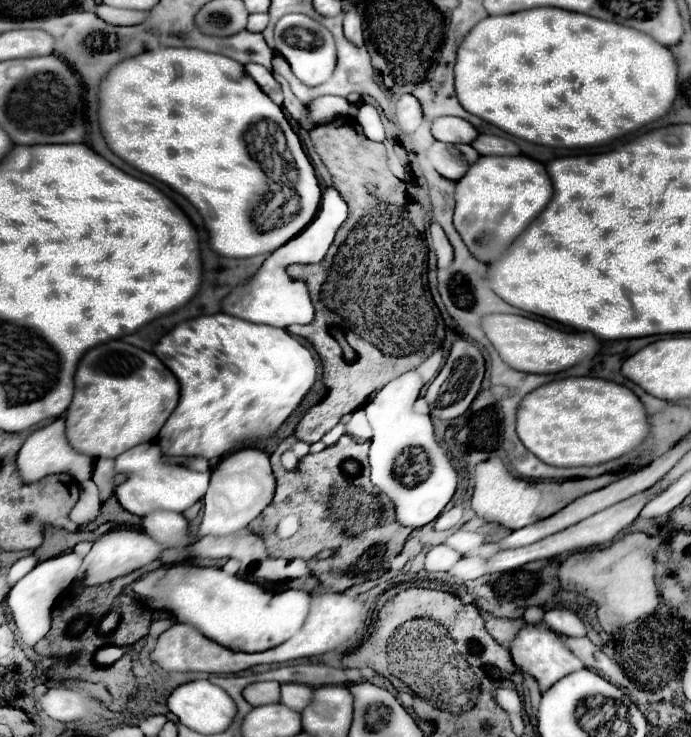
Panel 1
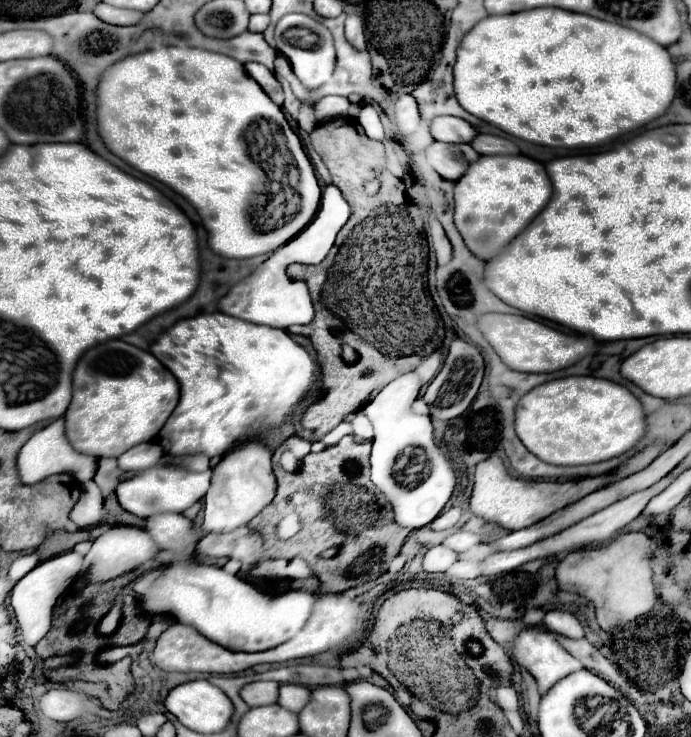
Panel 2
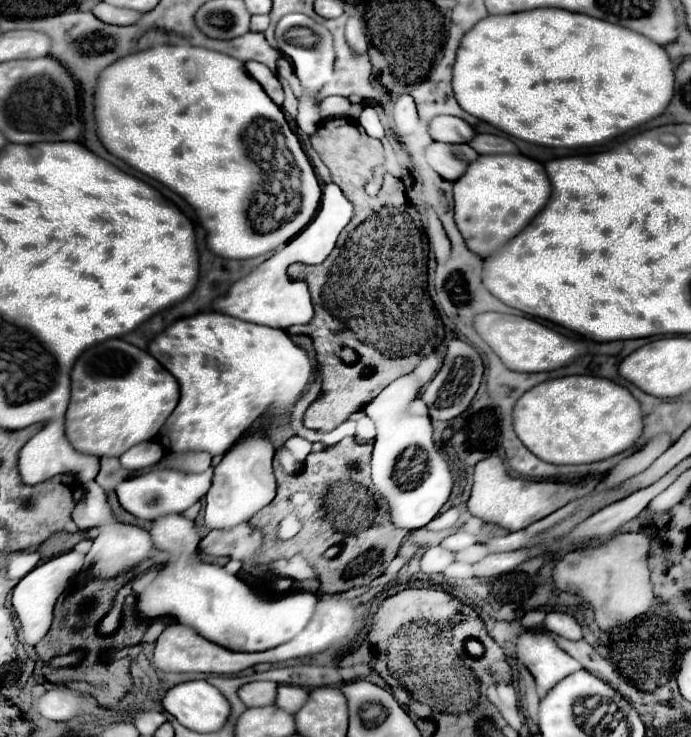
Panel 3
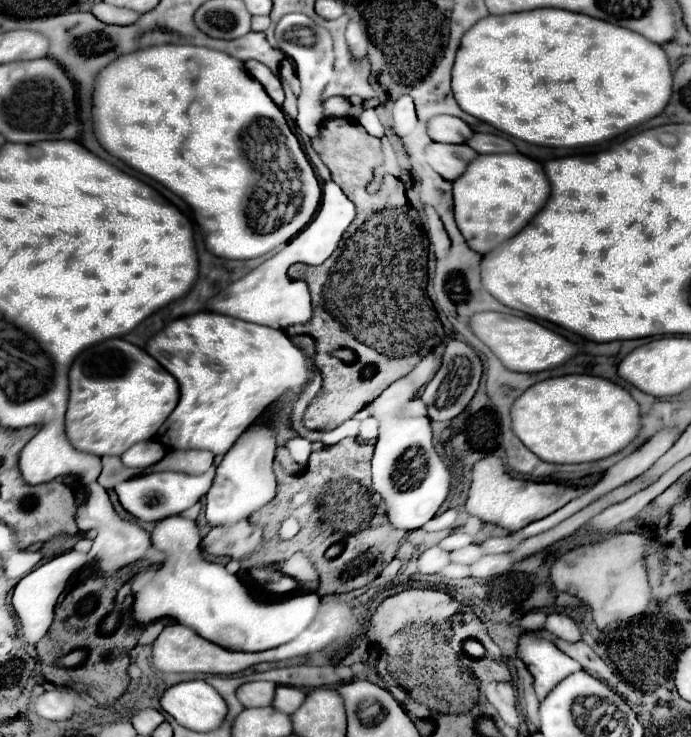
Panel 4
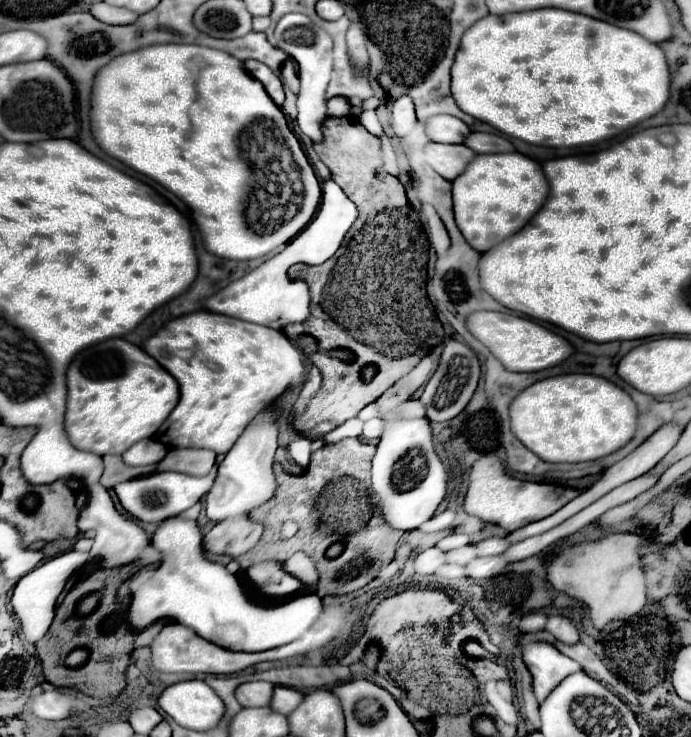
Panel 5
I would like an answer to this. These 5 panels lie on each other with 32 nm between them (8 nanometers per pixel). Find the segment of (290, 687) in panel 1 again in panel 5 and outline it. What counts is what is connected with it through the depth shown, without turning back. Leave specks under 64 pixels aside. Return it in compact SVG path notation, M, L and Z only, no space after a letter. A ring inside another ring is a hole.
M276 686L270 708L280 714L288 714L300 706L300 700L304 700L304 694L300 690L288 688L288 686Z

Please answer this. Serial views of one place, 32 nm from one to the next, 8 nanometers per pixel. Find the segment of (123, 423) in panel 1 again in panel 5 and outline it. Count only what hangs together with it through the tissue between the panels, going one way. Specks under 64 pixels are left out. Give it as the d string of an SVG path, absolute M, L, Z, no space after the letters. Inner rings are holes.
M110 338L96 346L82 350L68 368L68 404L66 404L66 434L74 448L104 454L122 454L132 444L152 438L160 424L178 404L178 382L142 348L122 340Z

